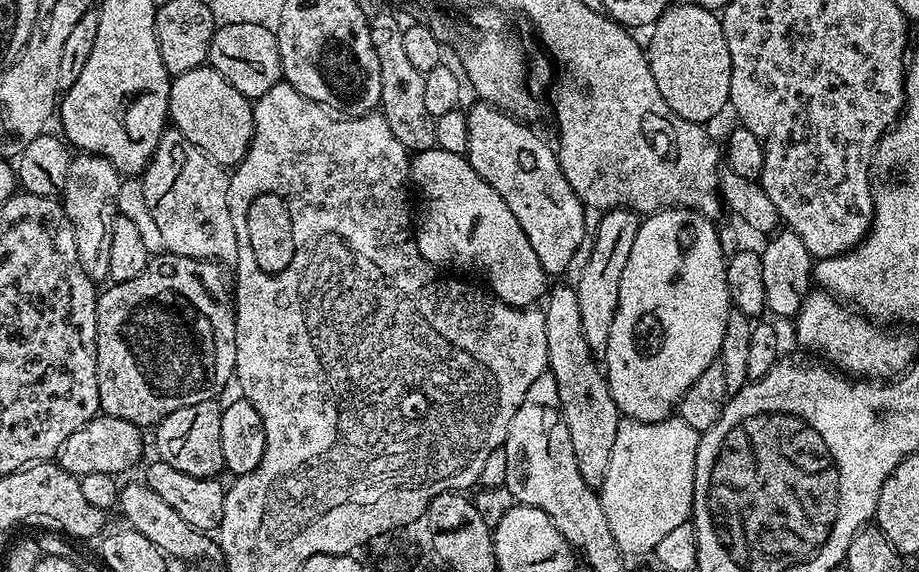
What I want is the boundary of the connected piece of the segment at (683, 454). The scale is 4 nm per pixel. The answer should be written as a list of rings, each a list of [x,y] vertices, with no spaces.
[[[671,416],[658,423],[644,423],[638,419],[621,417],[614,440],[613,457],[610,458],[609,473],[606,474],[600,493],[610,532],[625,555],[655,551],[667,534],[691,519],[700,437],[701,433],[696,432],[679,416]]]

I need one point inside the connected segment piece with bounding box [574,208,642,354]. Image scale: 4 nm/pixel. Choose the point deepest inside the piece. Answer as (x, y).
(601, 277)

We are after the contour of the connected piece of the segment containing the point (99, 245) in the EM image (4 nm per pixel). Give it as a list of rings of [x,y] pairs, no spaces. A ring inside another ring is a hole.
[[[76,154],[72,157],[70,174],[66,178],[66,186],[62,193],[62,203],[66,214],[70,218],[70,226],[74,226],[74,246],[78,246],[78,262],[82,262],[82,270],[94,282],[108,280],[110,270],[110,230],[116,221],[116,199],[120,189],[121,175],[106,158],[95,154]]]

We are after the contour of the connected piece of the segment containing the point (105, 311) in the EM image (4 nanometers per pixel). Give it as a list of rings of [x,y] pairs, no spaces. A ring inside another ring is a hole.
[[[165,251],[163,254],[153,255],[146,270],[142,270],[138,278],[130,278],[121,284],[109,283],[109,288],[97,295],[95,373],[98,375],[99,404],[103,415],[122,418],[137,426],[155,426],[174,414],[174,410],[182,410],[182,406],[194,406],[194,402],[215,400],[221,395],[219,392],[227,386],[228,380],[230,384],[236,370],[236,310],[233,293],[229,285],[228,288],[224,285],[224,272],[225,269],[214,260],[199,260]]]

